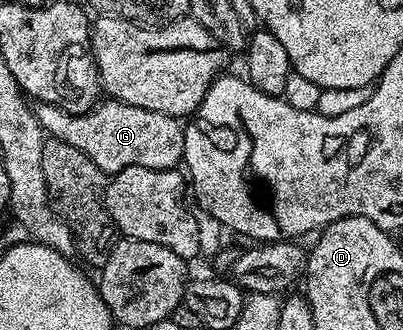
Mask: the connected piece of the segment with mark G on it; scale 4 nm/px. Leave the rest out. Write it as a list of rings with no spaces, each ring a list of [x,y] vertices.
[[[101,100],[93,109],[82,114],[72,114],[46,102],[37,102],[35,111],[39,124],[49,138],[58,138],[63,144],[71,144],[71,148],[79,148],[79,152],[83,152],[83,156],[87,156],[93,161],[107,176],[118,174],[123,172],[123,168],[132,166],[175,170],[182,165],[185,157],[184,125],[178,119],[167,116],[163,112],[151,112],[151,108],[139,108],[135,104],[116,100]]]

